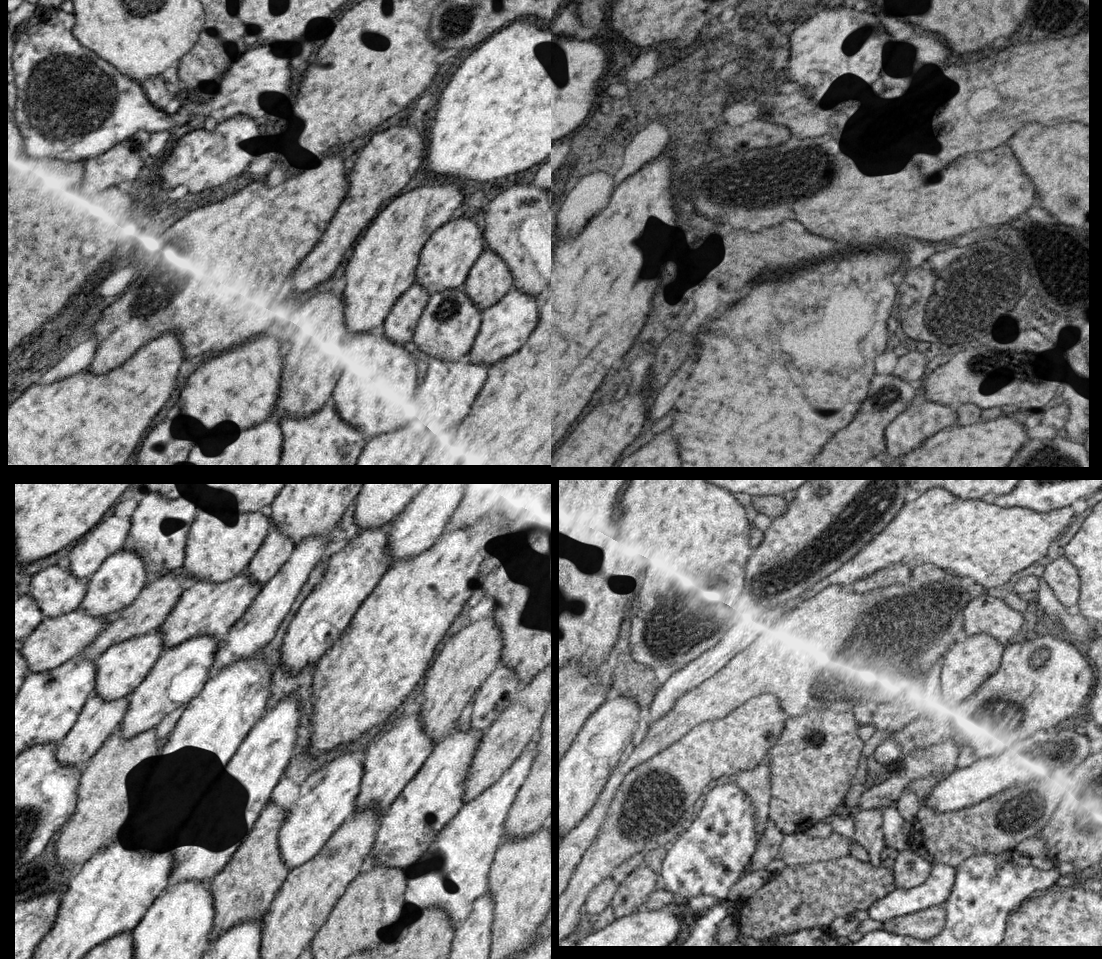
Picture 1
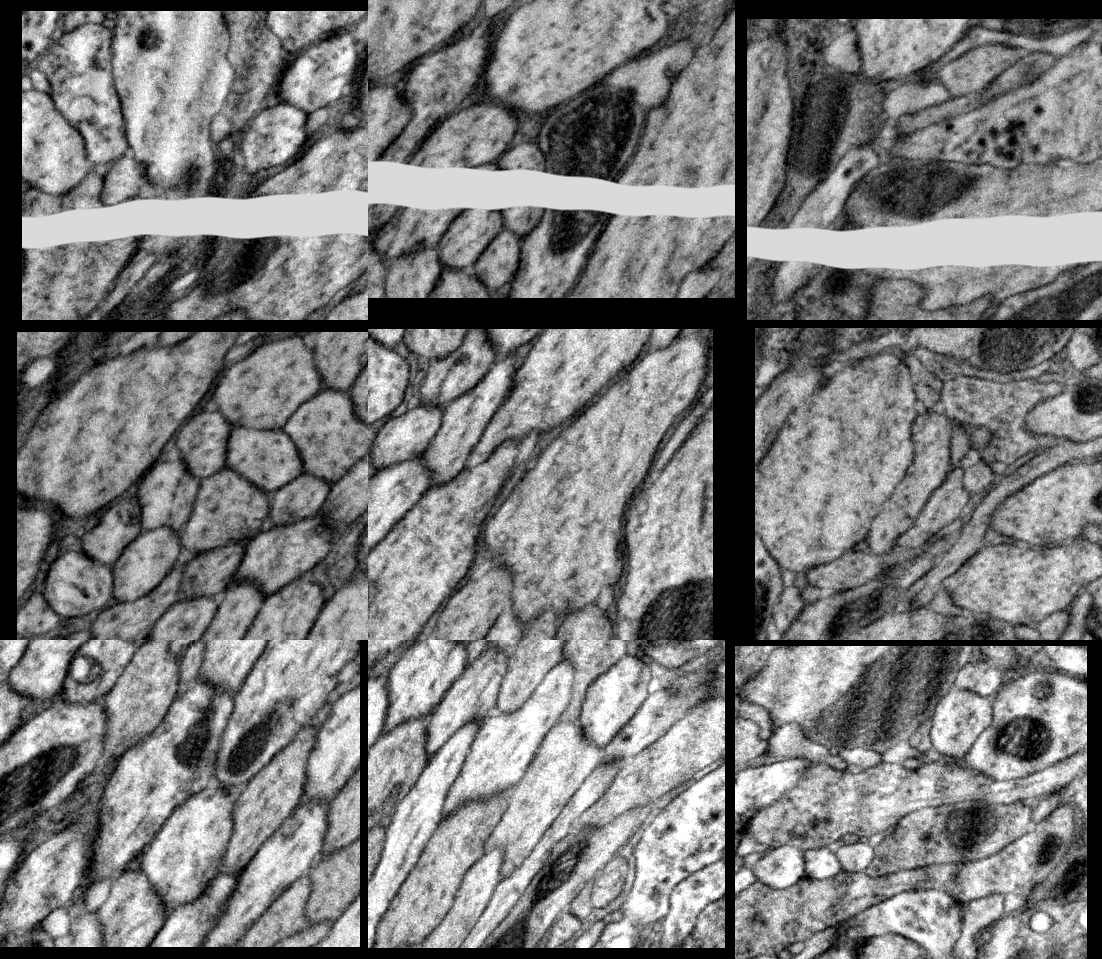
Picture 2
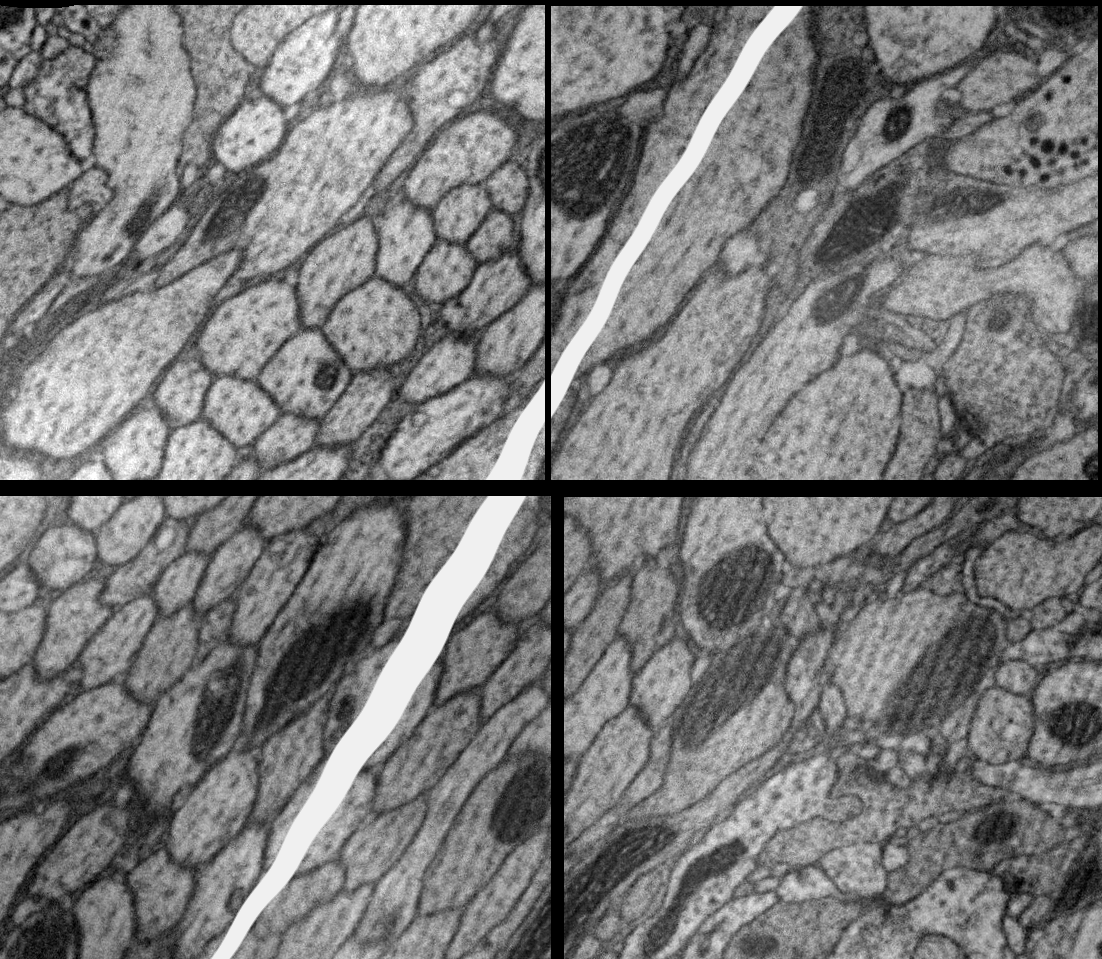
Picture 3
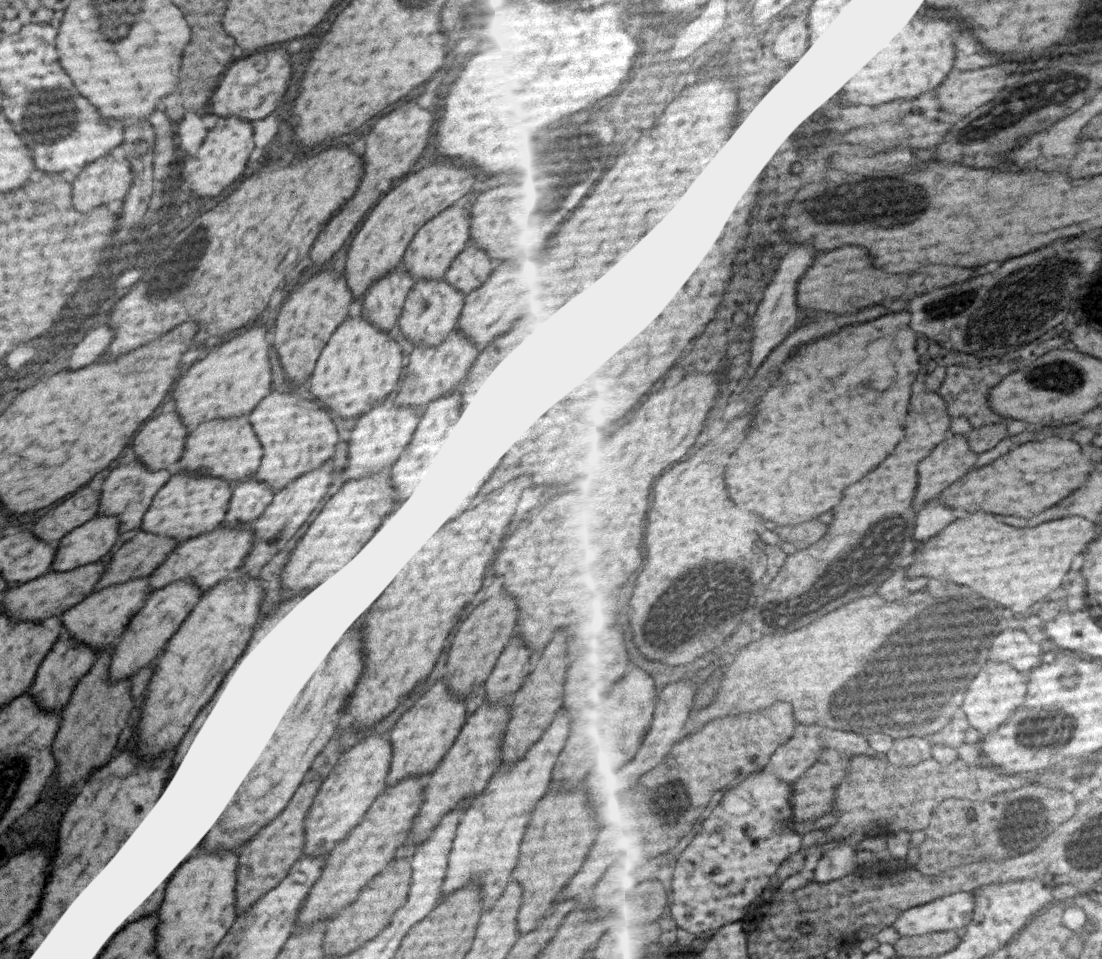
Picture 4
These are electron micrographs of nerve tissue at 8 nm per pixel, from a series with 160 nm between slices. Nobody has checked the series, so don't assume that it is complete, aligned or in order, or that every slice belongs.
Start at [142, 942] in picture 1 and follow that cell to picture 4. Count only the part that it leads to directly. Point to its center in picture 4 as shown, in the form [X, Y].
[199, 910]

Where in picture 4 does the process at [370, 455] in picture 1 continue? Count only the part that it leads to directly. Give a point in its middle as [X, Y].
[377, 438]

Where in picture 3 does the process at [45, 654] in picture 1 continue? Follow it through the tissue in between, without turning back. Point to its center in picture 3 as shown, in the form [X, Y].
[129, 582]

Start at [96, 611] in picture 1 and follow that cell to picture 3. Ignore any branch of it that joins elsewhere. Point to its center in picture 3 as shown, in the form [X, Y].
[134, 525]

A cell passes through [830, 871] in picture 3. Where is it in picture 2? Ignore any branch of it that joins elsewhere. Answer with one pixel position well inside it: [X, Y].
[819, 864]

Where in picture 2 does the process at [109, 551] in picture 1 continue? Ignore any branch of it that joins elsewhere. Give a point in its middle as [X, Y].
[108, 542]

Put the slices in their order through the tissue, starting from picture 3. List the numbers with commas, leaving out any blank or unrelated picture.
3, 2, 4, 1

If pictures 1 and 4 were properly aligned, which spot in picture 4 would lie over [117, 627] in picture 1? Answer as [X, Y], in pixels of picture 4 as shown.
[66, 602]

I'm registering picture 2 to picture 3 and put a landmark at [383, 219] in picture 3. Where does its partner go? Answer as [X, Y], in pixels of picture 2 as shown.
[405, 223]

